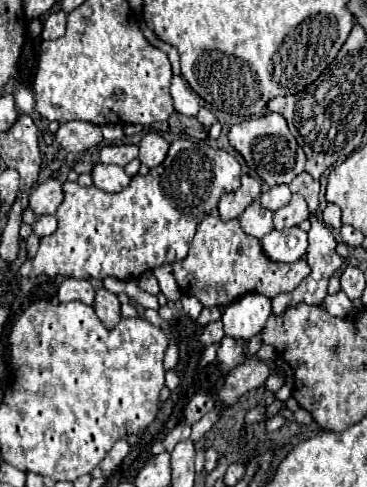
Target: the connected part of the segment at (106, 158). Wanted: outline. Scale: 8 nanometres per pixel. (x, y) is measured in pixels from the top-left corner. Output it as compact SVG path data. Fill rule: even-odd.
M105 145L101 149L101 163L113 163L119 167L125 167L129 161L137 157L135 145Z

